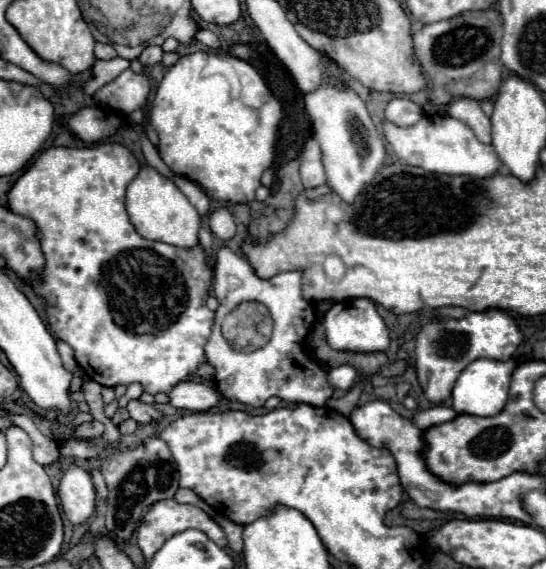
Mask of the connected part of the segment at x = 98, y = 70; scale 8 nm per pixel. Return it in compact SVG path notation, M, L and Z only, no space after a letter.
M116 56L112 60L98 60L98 64L92 66L92 78L86 82L84 92L92 96L98 88L112 82L126 68L130 68L130 60L120 58L120 56Z

